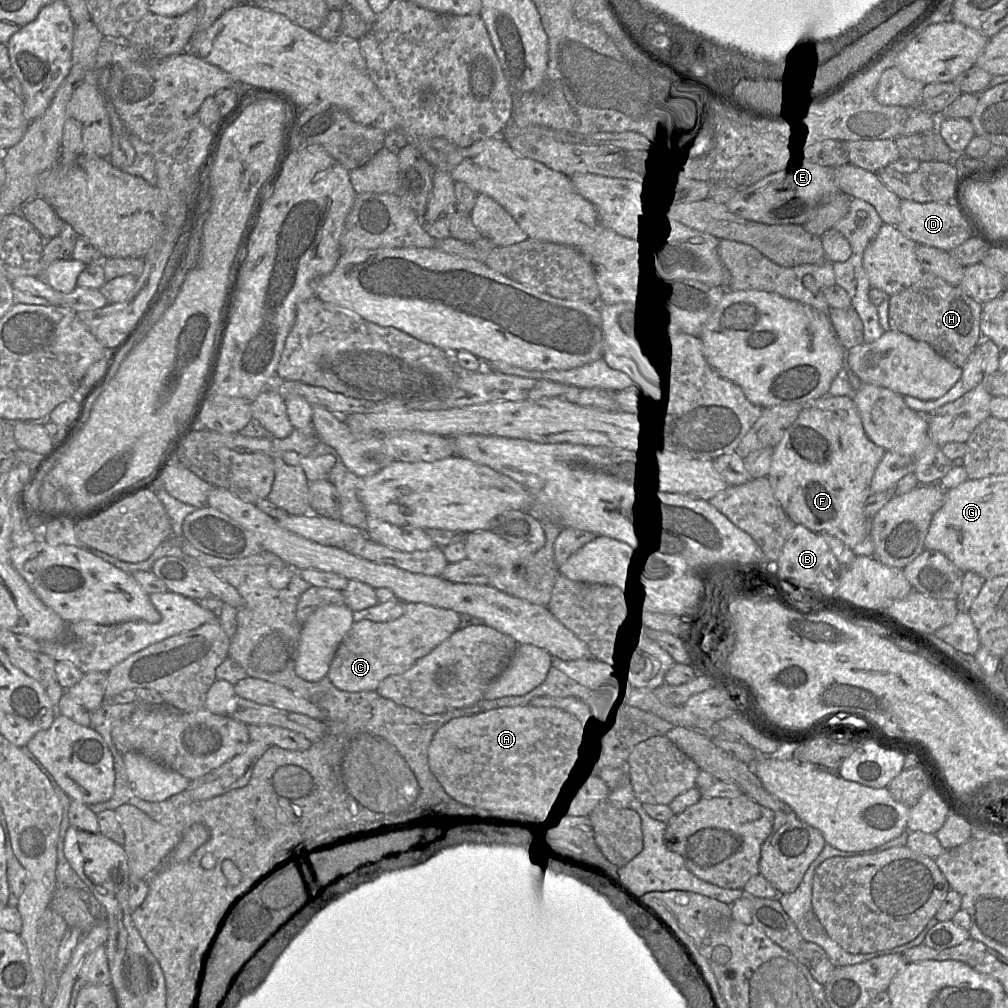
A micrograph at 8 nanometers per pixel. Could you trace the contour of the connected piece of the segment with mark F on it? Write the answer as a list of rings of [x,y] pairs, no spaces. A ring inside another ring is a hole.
[[[828,394],[814,400],[813,402],[807,402],[805,404],[806,405],[799,413],[797,419],[786,430],[781,440],[773,447],[771,465],[767,477],[776,499],[795,524],[802,524],[815,533],[827,533],[833,535],[840,539],[846,546],[853,549],[866,537],[867,534],[871,534],[871,523],[869,522],[870,518],[867,518],[864,514],[864,504],[870,495],[870,484],[875,469],[886,450],[874,444],[866,435],[863,429],[860,414],[851,397],[832,396]]]

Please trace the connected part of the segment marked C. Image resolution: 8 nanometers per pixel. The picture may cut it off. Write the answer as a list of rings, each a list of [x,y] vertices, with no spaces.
[[[406,603],[405,612],[389,622],[361,620],[353,622],[338,646],[330,663],[328,678],[339,690],[346,692],[376,691],[379,684],[390,675],[402,674],[459,629],[460,614],[451,609],[422,603]]]

